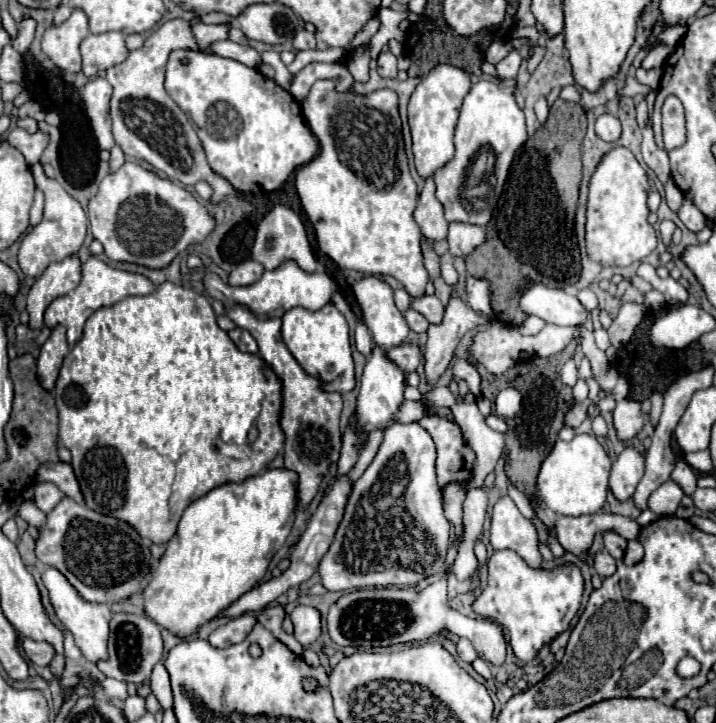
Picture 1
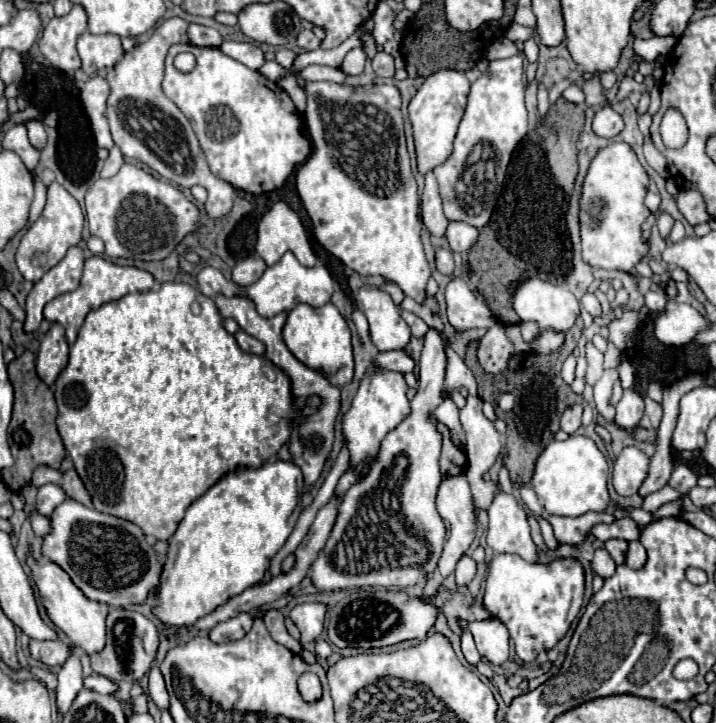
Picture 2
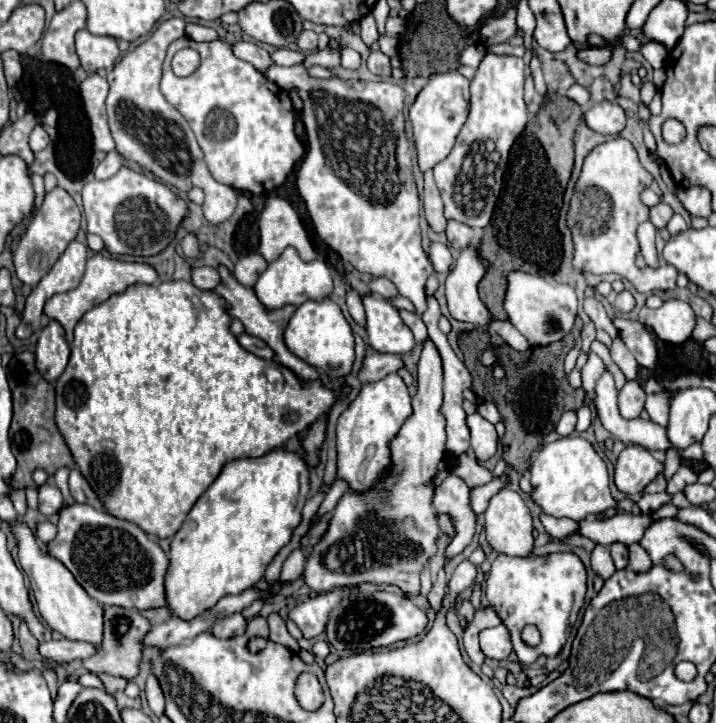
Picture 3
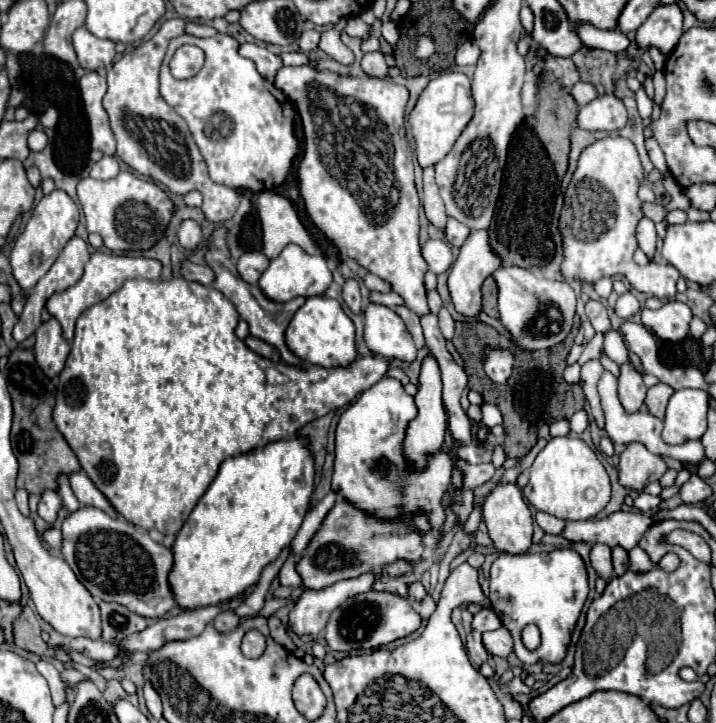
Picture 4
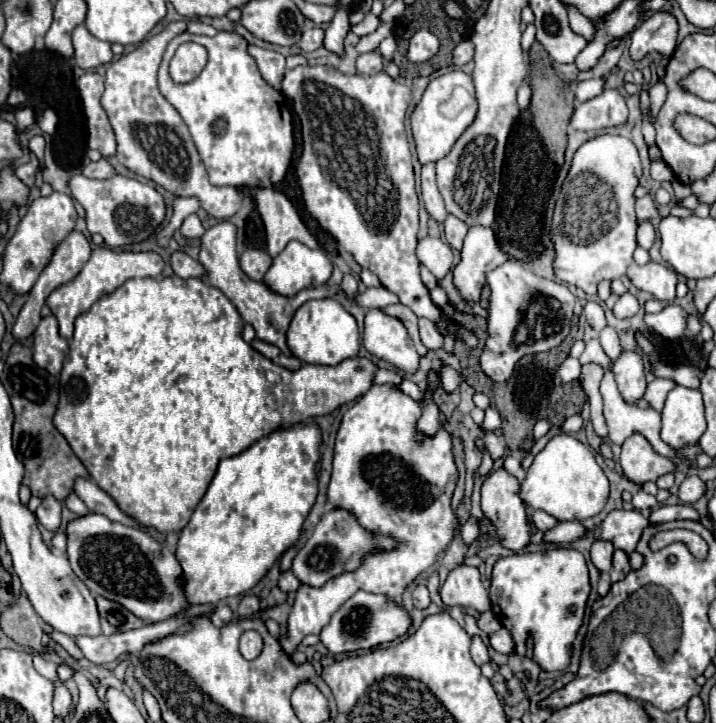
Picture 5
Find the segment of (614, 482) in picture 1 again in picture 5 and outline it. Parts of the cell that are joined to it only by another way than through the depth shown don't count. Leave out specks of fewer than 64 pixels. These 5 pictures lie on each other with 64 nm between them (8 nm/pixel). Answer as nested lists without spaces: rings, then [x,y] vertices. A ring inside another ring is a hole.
[[[638,432],[626,438],[626,442],[622,444],[620,464],[624,476],[636,484],[644,484],[648,480],[656,482],[660,476],[676,470],[676,462],[654,452],[650,442]]]

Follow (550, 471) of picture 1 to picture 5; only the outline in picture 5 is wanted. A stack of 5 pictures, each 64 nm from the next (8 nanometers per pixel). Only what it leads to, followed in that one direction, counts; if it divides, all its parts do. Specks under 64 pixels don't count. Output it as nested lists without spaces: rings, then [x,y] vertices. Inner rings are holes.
[[[556,434],[534,456],[526,478],[520,482],[518,496],[534,510],[544,510],[556,520],[586,520],[596,516],[608,500],[608,478],[596,464],[594,454],[570,434]]]

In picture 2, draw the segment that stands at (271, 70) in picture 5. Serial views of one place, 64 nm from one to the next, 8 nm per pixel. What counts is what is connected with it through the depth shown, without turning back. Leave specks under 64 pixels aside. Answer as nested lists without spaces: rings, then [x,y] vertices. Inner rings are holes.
[[[224,42],[220,48],[222,48],[222,52],[226,52],[228,56],[236,58],[238,62],[242,62],[242,64],[246,64],[248,68],[254,68],[254,70],[258,70],[258,68],[266,62],[264,52],[262,52],[258,46],[248,44],[248,42]]]

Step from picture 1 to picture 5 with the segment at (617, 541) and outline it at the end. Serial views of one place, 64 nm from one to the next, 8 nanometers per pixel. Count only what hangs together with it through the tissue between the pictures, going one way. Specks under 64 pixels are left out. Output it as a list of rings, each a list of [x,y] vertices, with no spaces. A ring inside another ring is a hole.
[[[614,550],[614,564],[612,564],[612,570],[610,570],[610,580],[612,582],[624,580],[630,570],[632,568],[630,568],[630,562],[628,562],[628,554],[620,552],[620,550]]]

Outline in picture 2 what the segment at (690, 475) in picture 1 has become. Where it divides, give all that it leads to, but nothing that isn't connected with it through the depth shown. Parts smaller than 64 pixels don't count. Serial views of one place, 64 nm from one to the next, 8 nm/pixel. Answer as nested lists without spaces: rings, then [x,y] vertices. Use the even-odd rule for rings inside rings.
[[[678,462],[676,464],[676,468],[674,468],[674,472],[672,472],[672,478],[670,478],[670,486],[674,488],[674,490],[678,490],[680,494],[686,494],[690,488],[694,488],[696,486],[696,474],[686,466],[686,464],[682,464],[682,462]]]

